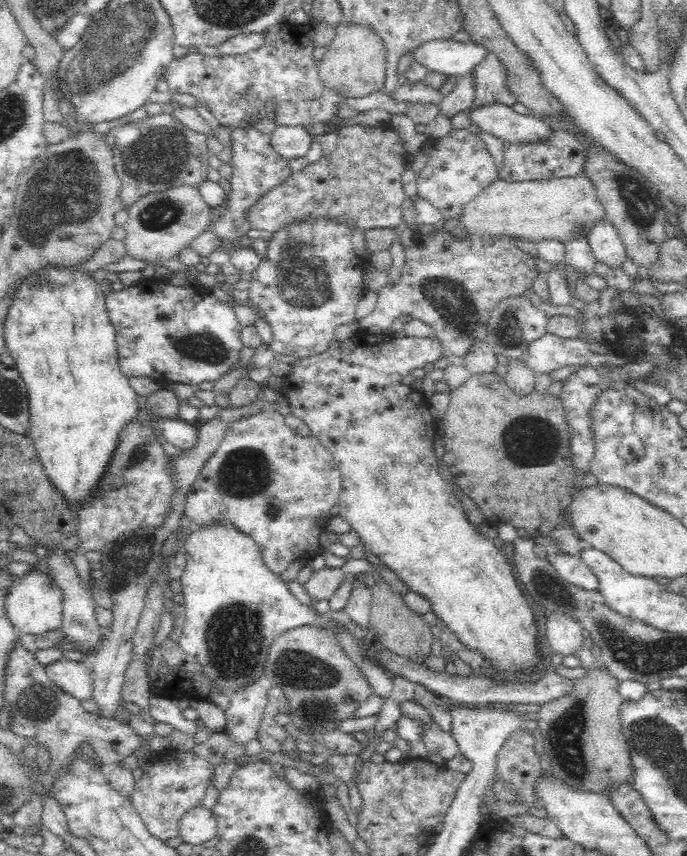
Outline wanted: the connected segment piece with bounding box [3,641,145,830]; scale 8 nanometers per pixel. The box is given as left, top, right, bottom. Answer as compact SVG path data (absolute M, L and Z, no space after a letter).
M16 642L14 648L8 652L6 658L6 666L4 666L4 688L3 688L4 709L10 714L11 723L10 730L12 732L28 738L32 743L42 742L50 751L51 760L46 771L37 774L37 778L42 780L42 789L36 794L34 793L30 800L22 805L12 817L14 823L17 824L17 830L32 829L36 824L41 823L42 819L42 804L44 804L44 796L48 796L50 786L54 782L54 778L60 774L58 770L66 764L68 758L80 747L82 742L87 742L96 753L96 758L101 760L102 764L119 765L122 761L134 754L137 748L144 746L144 739L140 737L126 723L120 723L113 717L105 717L97 713L90 713L84 710L82 702L61 690L46 674L45 666L38 662L36 654L26 650L20 642Z

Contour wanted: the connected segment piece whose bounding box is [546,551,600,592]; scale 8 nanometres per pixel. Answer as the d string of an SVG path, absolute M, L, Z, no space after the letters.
M549 551L546 558L554 565L555 571L558 571L558 575L564 578L566 582L592 592L596 592L600 588L598 577L587 564L582 562L580 555L572 556Z

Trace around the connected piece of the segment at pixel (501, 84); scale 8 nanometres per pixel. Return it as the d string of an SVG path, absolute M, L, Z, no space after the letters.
M485 50L480 62L470 72L473 80L474 100L472 107L491 102L516 104L518 99L512 93L508 78L510 73L504 69L504 63L494 51Z

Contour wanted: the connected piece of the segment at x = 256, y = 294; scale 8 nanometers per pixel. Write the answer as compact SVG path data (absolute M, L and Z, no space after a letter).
M326 220L315 221L314 223L309 221L301 223L300 225L295 225L294 227L286 228L286 230L278 230L278 232L272 233L272 237L267 242L266 256L261 259L257 270L251 273L252 279L249 281L250 288L248 291L249 298L260 308L260 310L262 310L265 319L271 327L272 340L269 345L273 352L278 352L278 354L292 354L296 358L322 354L322 352L329 349L328 344L334 339L334 330L338 326L357 320L355 318L356 305L358 304L358 300L362 298L362 295L364 295L367 290L367 286L364 284L363 280L363 270L367 265L367 261L358 257L354 252L351 236L352 231L346 227L346 225L335 224Z

